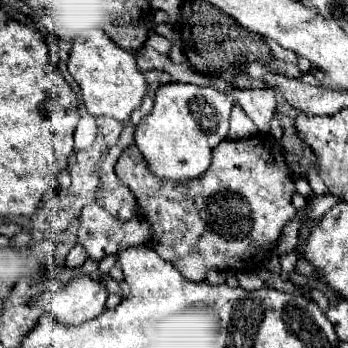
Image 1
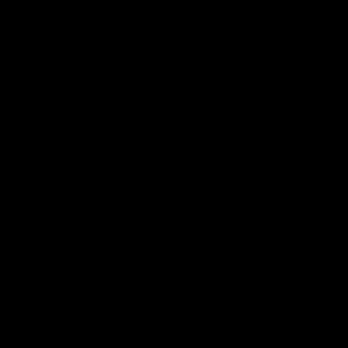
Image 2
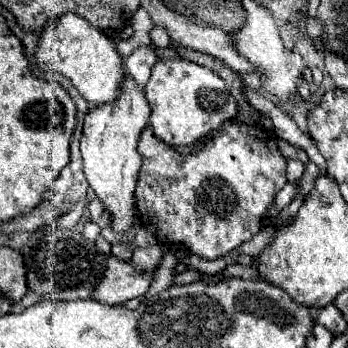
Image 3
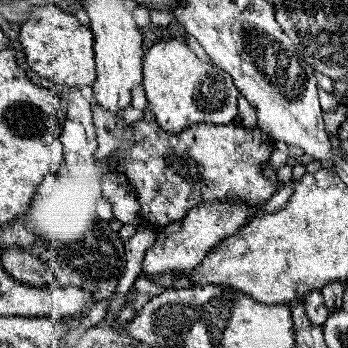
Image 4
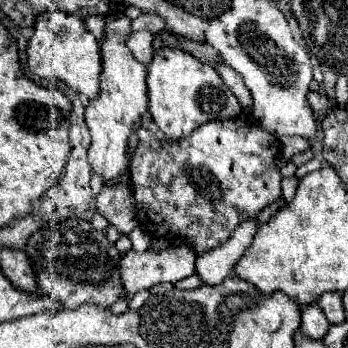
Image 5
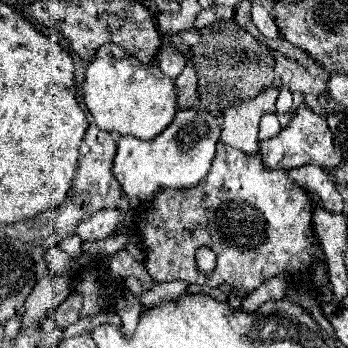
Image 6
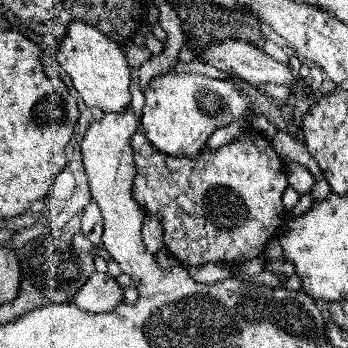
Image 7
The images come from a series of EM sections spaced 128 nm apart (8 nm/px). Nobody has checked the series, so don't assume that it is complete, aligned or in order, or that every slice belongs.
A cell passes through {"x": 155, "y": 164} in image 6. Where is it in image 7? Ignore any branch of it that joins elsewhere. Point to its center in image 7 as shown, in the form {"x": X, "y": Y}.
{"x": 182, "y": 111}

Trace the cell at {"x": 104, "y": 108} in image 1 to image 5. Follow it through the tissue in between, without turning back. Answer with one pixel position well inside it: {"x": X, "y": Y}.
{"x": 62, "y": 49}

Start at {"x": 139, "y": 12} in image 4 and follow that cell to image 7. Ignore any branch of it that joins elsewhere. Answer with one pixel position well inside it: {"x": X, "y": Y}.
{"x": 138, "y": 98}

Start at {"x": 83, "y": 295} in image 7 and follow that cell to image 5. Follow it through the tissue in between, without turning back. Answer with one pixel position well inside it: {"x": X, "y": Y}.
{"x": 139, "y": 271}

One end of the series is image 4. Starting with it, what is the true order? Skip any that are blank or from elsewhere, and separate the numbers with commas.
4, 5, 3, 7, 1, 6

